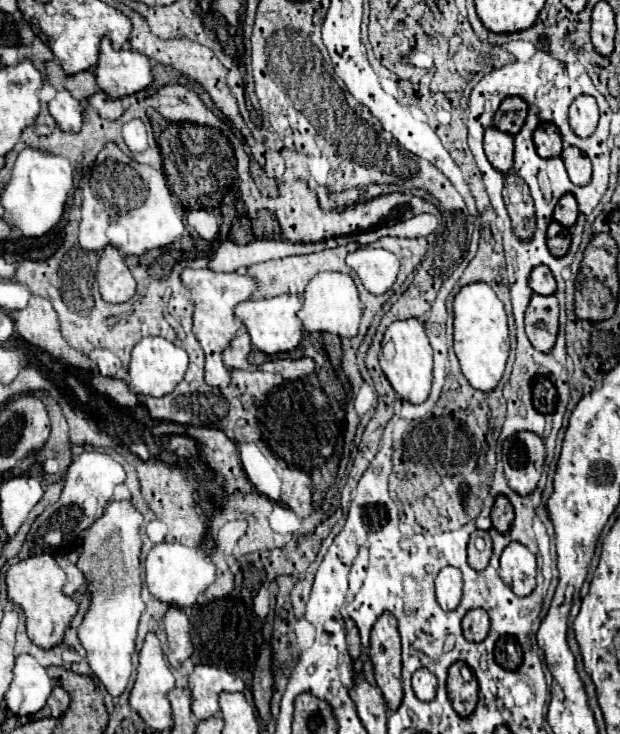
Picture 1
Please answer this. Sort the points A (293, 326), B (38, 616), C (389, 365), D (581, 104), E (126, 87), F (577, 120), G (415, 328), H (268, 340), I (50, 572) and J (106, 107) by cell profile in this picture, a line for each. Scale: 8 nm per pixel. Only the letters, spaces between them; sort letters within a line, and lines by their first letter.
A H
B I
C G
D F
E
J

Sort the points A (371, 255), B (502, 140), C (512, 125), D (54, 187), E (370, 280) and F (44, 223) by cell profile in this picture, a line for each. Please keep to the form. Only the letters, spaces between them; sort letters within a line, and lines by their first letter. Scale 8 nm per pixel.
A E
B
C
D F

